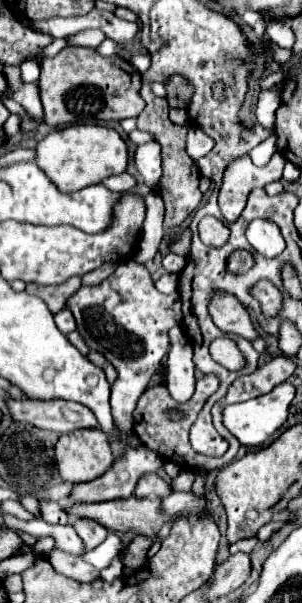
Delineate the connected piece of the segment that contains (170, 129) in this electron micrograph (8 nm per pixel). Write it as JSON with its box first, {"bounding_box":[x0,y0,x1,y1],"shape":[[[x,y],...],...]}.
{"bounding_box":[137,86,203,230],"shape":[[[149,86],[141,88],[141,98],[145,100],[145,110],[137,118],[137,128],[151,132],[163,148],[163,180],[161,196],[165,200],[165,230],[173,230],[201,204],[203,194],[199,192],[199,168],[185,152],[185,136],[189,126],[177,126],[169,120],[169,104],[165,98],[157,98]]]}

